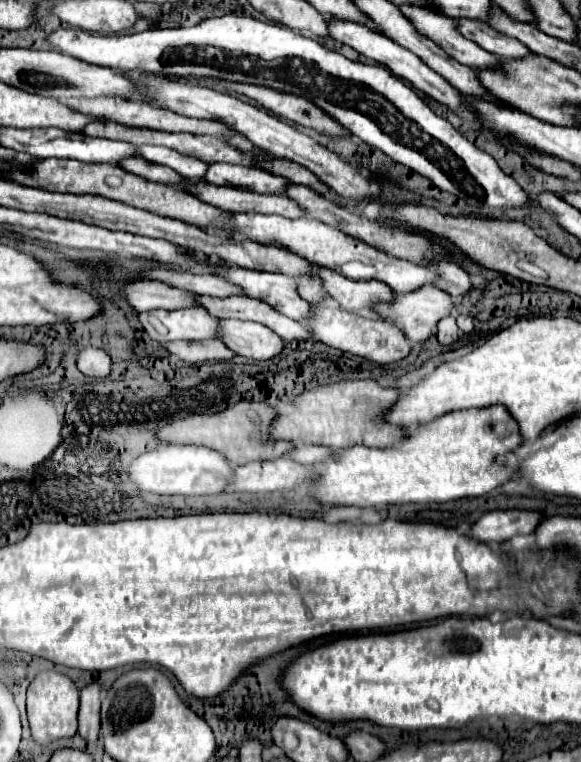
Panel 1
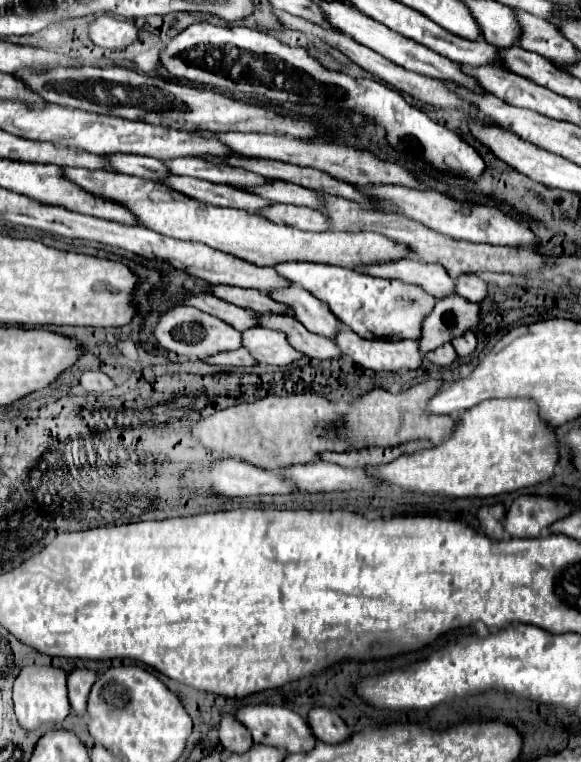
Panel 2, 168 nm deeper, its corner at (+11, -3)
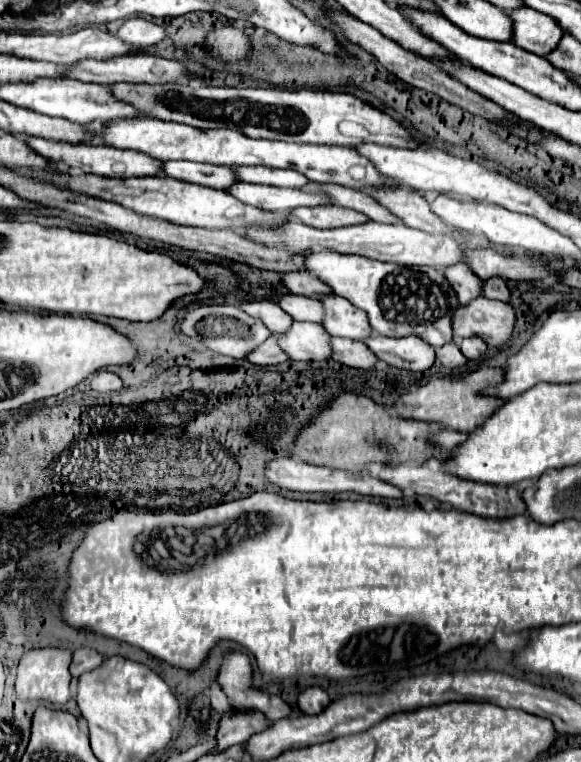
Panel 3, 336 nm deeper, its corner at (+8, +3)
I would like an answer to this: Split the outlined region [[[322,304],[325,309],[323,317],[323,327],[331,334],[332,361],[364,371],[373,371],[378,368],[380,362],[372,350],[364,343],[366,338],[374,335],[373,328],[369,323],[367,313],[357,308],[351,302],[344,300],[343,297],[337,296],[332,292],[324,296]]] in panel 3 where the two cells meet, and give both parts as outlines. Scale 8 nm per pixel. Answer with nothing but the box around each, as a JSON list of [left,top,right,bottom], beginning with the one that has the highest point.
[[322,292,375,341],[332,337,380,371]]

